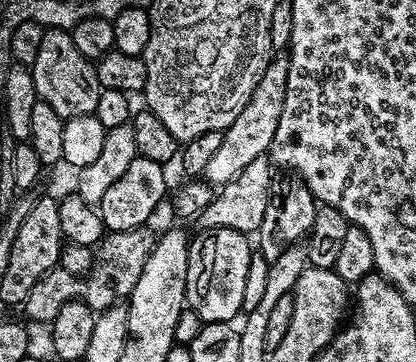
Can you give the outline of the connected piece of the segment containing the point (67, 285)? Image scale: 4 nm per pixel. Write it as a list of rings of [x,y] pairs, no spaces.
[[[143,226],[103,235],[96,248],[93,267],[85,278],[68,274],[68,270],[62,267],[53,268],[48,274],[44,274],[44,278],[40,278],[36,286],[32,286],[32,294],[28,294],[26,299],[24,311],[27,312],[27,317],[31,321],[49,325],[56,314],[60,314],[60,310],[73,300],[83,299],[89,308],[105,310],[129,297],[136,282],[140,282],[144,262],[148,262],[154,249],[156,232],[152,229],[153,227]]]

